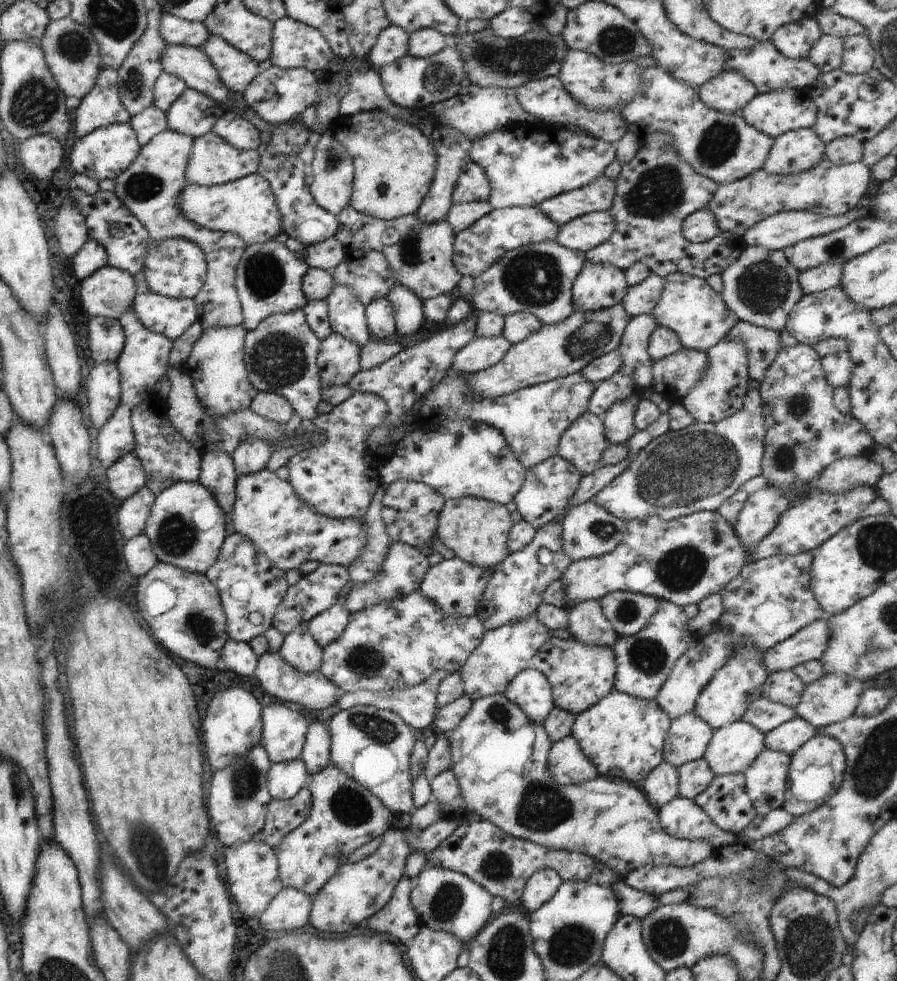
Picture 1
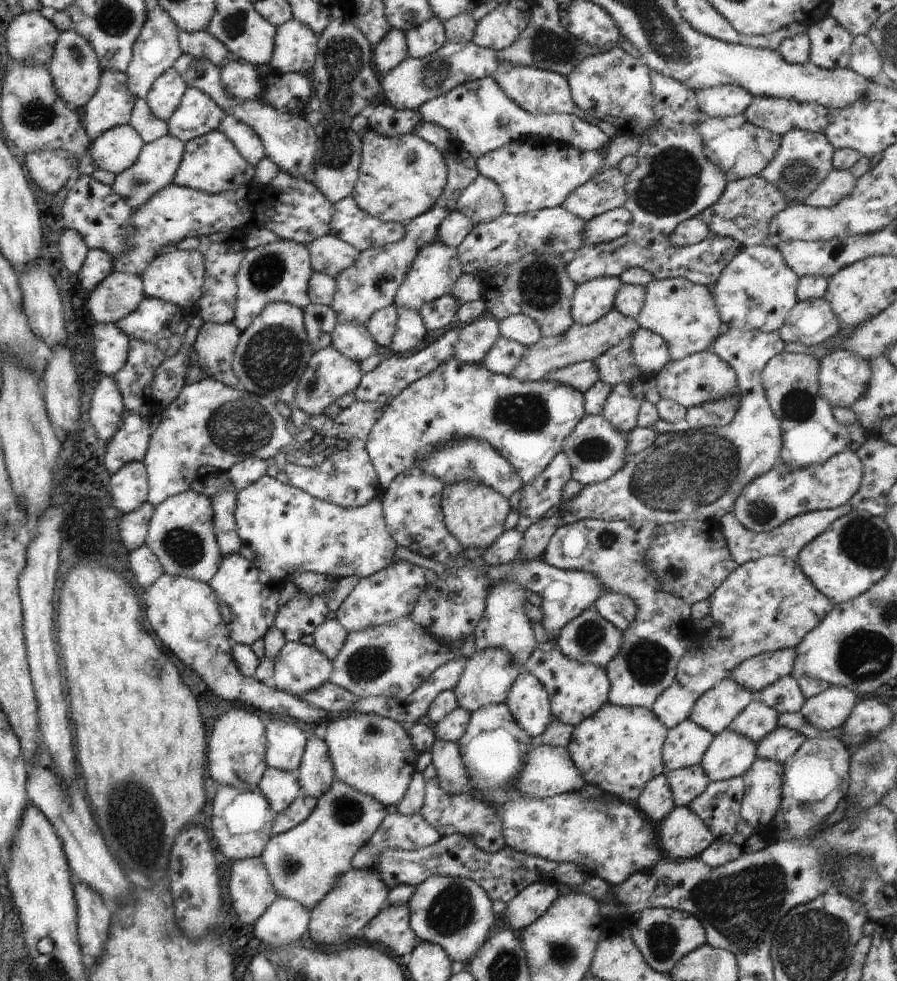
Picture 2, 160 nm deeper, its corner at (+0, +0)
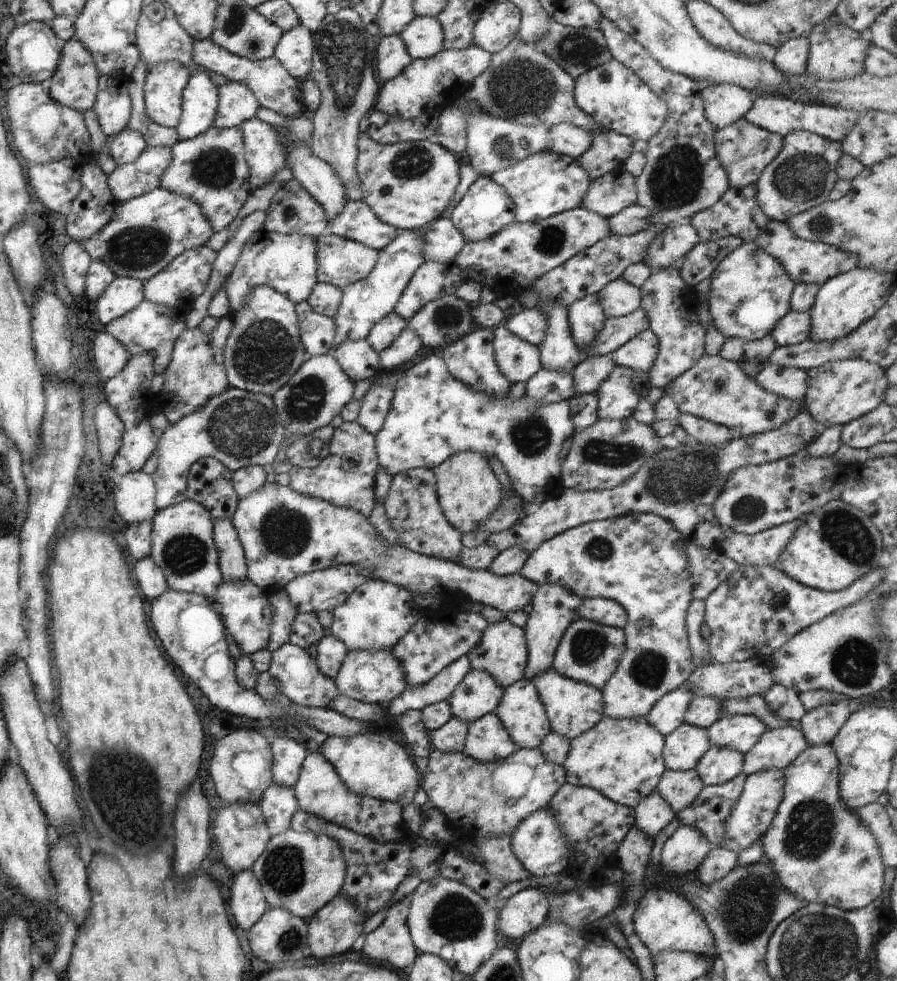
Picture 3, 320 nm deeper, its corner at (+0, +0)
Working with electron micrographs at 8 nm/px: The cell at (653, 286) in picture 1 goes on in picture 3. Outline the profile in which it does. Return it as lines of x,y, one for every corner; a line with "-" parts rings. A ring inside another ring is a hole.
621,278
608,282
597,296
607,319
625,316
640,306
640,290

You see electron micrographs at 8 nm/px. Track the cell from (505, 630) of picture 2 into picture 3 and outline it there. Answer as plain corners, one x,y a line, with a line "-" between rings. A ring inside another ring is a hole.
505,616
498,623
488,624
481,633
481,638
477,644
466,655
471,669
485,672
503,690
510,684
523,679
526,656
526,644
522,628
511,625

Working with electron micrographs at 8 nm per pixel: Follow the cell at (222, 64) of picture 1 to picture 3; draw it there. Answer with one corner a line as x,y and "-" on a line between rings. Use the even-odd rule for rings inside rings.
228,81
217,86
218,107
212,125
218,129
237,127
238,124
255,117
260,107
256,98
238,82

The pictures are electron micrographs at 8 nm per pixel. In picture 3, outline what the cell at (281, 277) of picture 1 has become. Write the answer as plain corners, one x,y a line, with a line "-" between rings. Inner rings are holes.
261,232
253,234
243,243
237,262
228,274
223,286
228,298
229,312
240,311
246,306
246,296
256,286
265,285
286,296
292,303
306,301
316,279
315,239
301,233
281,234

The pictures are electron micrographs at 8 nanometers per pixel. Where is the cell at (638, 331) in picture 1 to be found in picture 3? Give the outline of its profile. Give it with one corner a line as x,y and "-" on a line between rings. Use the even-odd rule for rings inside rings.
610,356
589,357
577,363
572,370
572,396
591,395
597,385
605,380
609,371
615,366

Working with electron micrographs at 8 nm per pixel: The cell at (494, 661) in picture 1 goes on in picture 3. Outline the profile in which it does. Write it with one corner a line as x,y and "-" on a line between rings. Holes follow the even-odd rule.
470,668
449,695
451,716
469,724
493,714
502,692
492,677

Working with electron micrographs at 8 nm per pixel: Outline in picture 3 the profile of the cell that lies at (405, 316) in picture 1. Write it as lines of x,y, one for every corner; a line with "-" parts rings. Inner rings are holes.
406,326
384,351
378,352
380,372
393,371
397,366
409,362
421,346
420,338

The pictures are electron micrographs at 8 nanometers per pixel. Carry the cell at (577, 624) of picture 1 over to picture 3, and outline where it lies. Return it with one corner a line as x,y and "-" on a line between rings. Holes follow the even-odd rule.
575,619
562,633
552,658
552,669
566,679
602,691
624,654
624,630
585,619

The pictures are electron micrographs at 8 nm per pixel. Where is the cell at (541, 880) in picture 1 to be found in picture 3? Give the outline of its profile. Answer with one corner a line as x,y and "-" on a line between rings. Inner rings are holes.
525,888
512,893
504,906
497,910
496,928
503,936
519,940
543,924
547,912
546,897
537,889

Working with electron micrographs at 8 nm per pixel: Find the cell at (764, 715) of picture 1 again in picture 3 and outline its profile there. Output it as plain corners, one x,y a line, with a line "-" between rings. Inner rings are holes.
753,715
721,716
706,728
706,735
710,747
726,748
744,755
766,729

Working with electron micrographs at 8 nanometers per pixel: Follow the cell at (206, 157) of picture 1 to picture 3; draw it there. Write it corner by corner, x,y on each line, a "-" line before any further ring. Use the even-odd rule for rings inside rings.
211,125
205,132
173,144
168,167
160,176
159,187
191,199
214,233
223,230
243,206
250,190
248,180
239,127
218,129

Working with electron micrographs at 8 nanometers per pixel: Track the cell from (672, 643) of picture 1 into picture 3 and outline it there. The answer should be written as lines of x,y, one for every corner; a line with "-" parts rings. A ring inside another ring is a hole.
651,513
589,521
542,542
528,554
525,563
518,570
523,578
535,585
554,584
571,591
580,599
611,599
625,610
628,619
622,628
625,637
624,654
601,691
605,717
644,717
661,695
683,684
695,667
690,659
684,625
686,610
692,599
692,588
688,581
688,558
681,540
679,531
670,522

